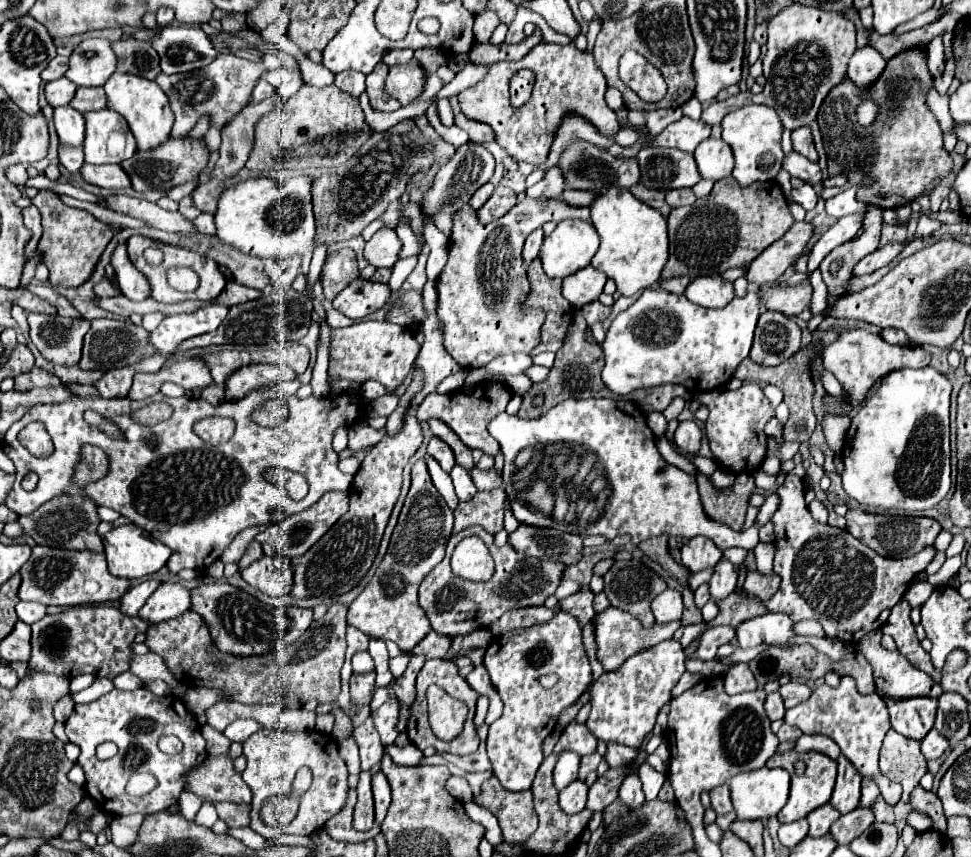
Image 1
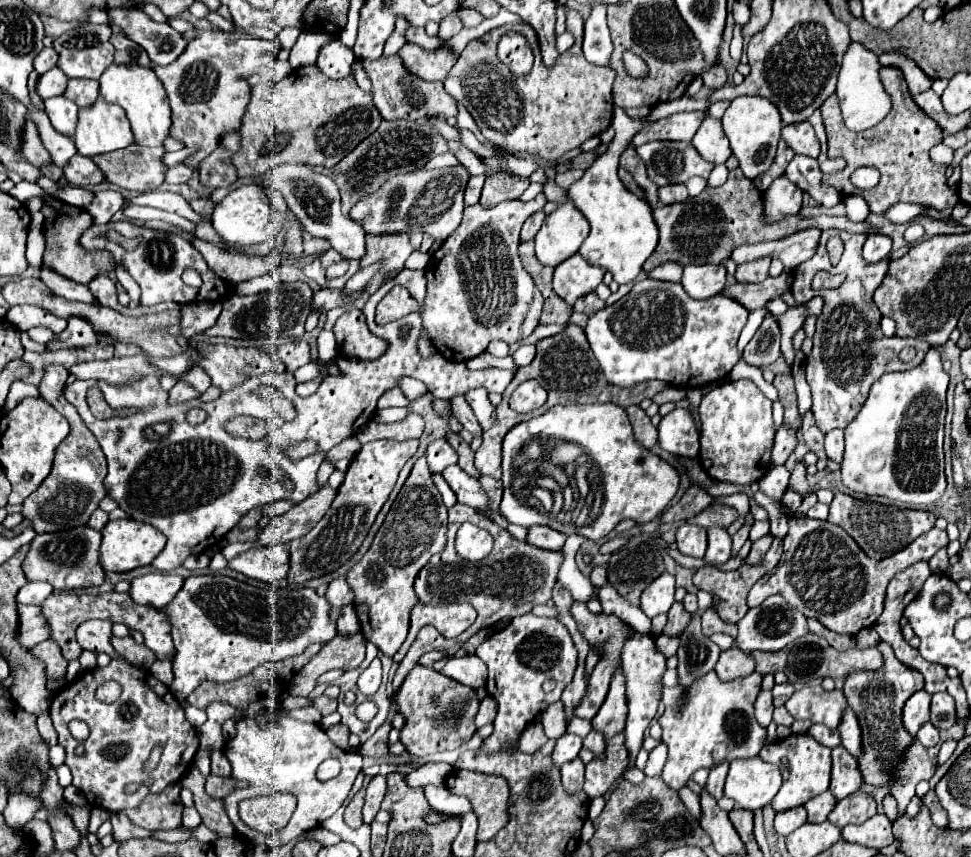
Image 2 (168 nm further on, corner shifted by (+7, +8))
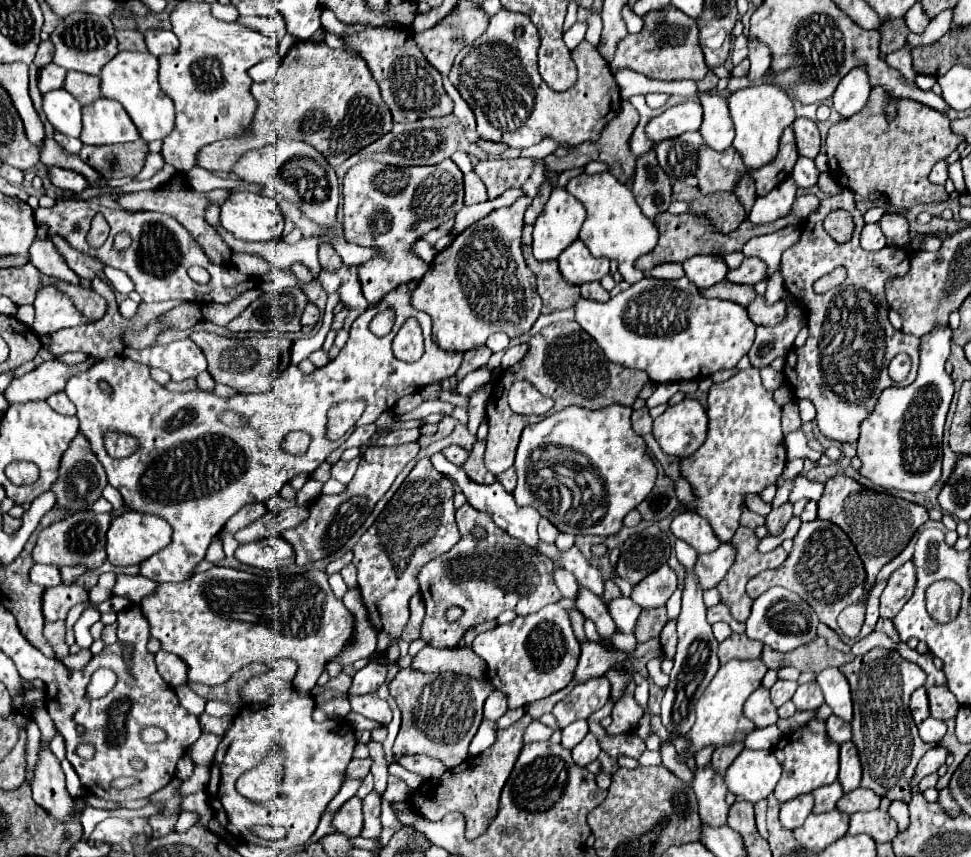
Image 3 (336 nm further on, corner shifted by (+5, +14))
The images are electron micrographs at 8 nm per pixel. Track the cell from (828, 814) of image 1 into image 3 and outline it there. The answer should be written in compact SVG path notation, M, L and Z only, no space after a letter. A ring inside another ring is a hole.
M833 782L829 786L821 786L813 792L815 796L815 808L813 808L813 814L823 814L823 812L829 812L835 808L837 800L843 796L843 788L839 782Z

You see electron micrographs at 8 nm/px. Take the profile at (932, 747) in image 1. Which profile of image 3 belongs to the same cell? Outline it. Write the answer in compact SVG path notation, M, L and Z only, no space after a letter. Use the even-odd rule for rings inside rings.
M929 716L925 722L919 724L919 736L923 742L939 742L947 732L947 724L943 720L937 720Z

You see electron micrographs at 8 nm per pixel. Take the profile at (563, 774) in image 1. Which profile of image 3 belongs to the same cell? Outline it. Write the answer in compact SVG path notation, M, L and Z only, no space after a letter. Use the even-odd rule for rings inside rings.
M577 720L577 722L569 724L569 726L563 730L563 740L561 740L561 744L571 750L581 738L585 738L585 734L587 734L587 720Z

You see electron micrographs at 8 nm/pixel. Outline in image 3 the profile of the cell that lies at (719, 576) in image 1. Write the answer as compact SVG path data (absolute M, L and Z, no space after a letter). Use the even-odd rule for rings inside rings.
M757 368L741 370L733 378L713 384L707 404L709 438L693 456L681 460L679 470L695 496L689 508L709 520L721 542L729 542L739 528L747 494L753 492L759 496L783 476L787 456L781 432L781 408L773 402L773 392L763 386Z

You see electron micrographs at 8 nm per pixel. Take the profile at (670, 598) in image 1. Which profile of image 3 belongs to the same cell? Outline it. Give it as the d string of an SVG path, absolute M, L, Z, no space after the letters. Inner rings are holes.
M665 564L651 572L645 580L641 580L637 586L633 586L631 600L637 602L641 608L657 608L665 606L669 596L677 588L677 576L675 572Z

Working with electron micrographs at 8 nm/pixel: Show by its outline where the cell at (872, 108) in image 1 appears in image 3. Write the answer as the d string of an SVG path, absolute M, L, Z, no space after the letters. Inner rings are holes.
M855 68L839 82L839 86L833 94L833 108L843 118L849 118L865 106L869 92L871 92L871 86L869 86L865 68Z

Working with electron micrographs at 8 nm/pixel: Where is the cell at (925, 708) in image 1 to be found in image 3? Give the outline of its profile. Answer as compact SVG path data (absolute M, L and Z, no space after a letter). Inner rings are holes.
M917 688L911 694L911 714L917 724L921 724L929 716L929 700L927 700L925 688Z

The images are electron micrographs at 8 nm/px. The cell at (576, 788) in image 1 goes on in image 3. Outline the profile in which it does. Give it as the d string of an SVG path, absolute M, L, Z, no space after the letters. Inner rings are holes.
M589 732L573 750L573 760L575 760L575 764L579 764L579 766L587 766L589 762L593 762L593 760L597 760L597 756L599 756L599 752L601 752L601 748L599 748L599 742L597 742L597 738Z

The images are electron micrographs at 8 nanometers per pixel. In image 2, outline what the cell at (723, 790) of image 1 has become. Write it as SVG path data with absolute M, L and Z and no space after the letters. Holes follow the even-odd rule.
M719 764L719 766L711 768L711 772L709 772L705 790L707 790L715 800L719 800L719 798L723 796L723 784L725 784L727 770L729 770L729 764Z

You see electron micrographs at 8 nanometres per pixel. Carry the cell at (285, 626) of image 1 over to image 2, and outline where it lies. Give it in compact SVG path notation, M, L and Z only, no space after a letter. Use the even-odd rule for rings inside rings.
M221 574L189 576L163 612L171 620L177 650L171 692L183 700L203 680L229 682L249 674L263 662L297 656L309 644L329 642L337 636L337 628L329 620L329 602L317 596L315 590L263 590Z

